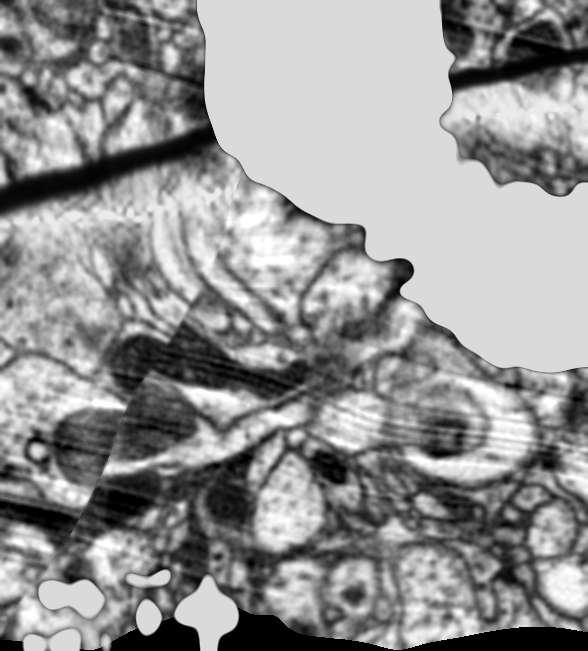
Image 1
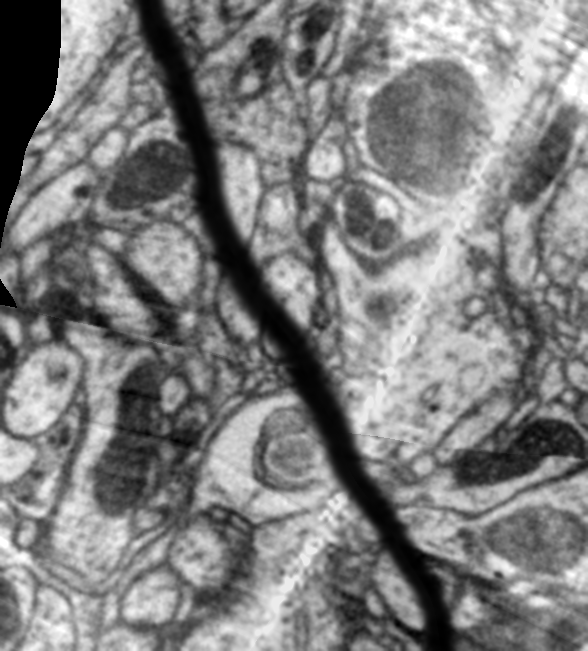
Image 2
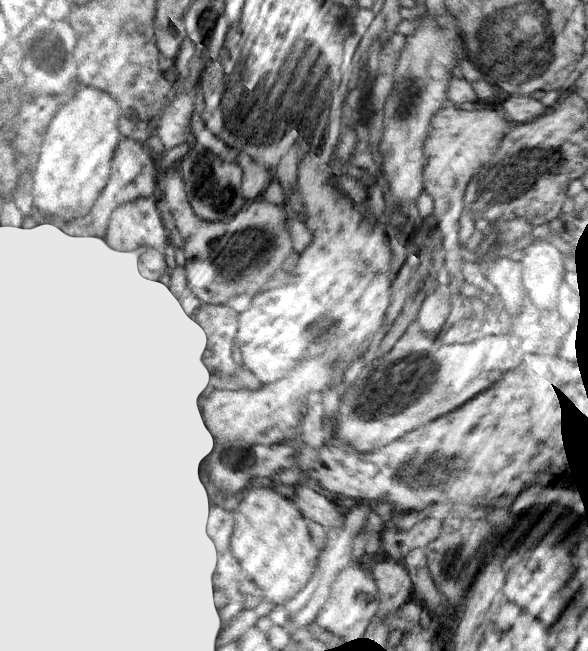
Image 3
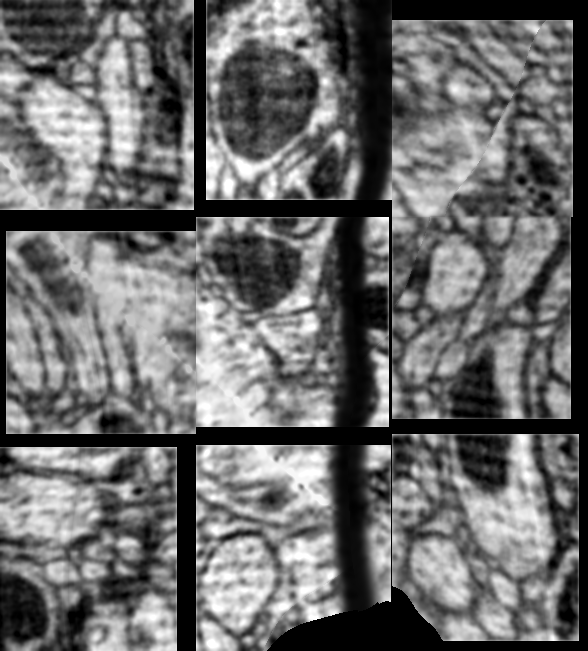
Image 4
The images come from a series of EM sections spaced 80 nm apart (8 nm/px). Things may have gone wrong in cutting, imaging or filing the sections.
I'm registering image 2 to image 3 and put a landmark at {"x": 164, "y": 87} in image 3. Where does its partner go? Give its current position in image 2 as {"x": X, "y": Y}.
{"x": 302, "y": 128}

